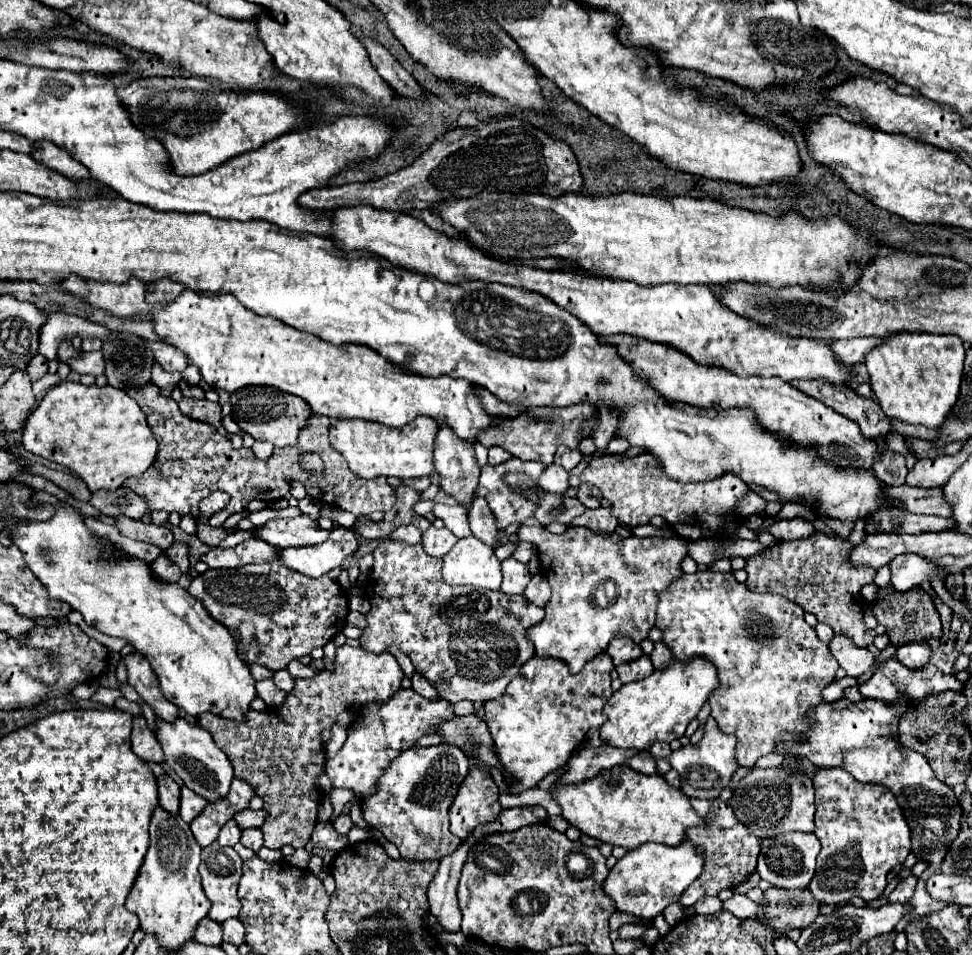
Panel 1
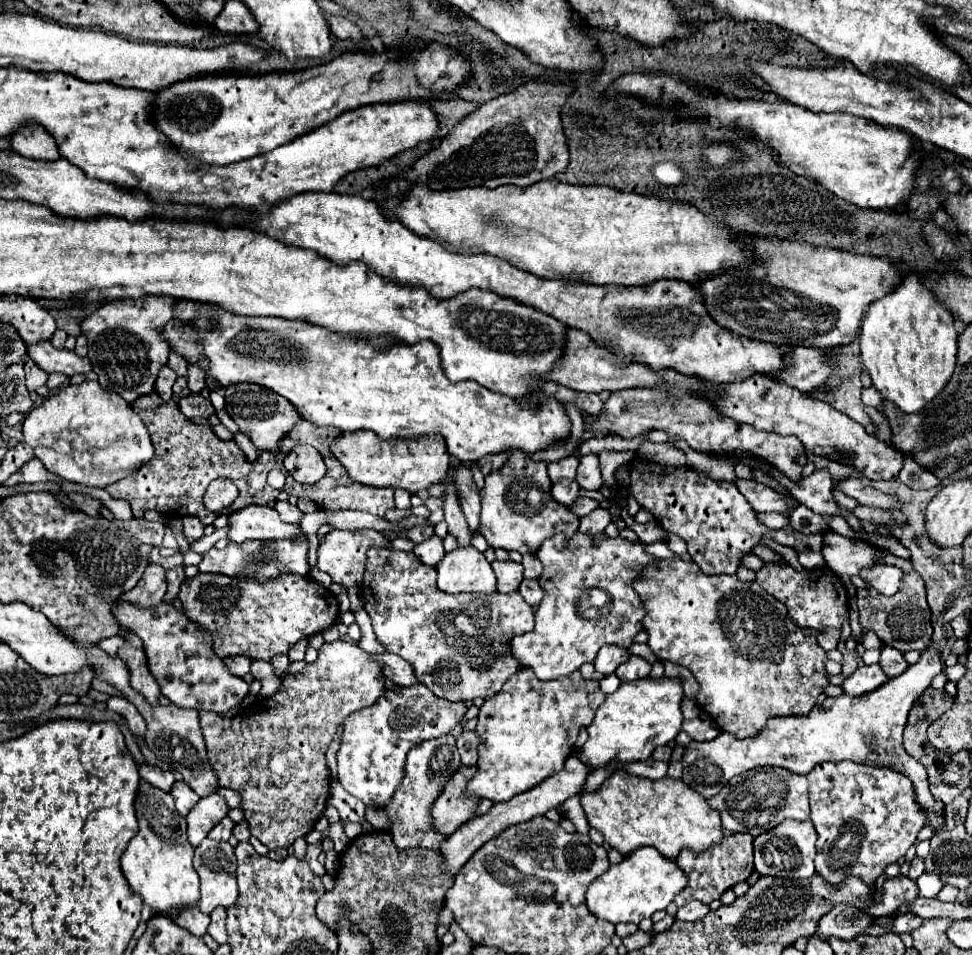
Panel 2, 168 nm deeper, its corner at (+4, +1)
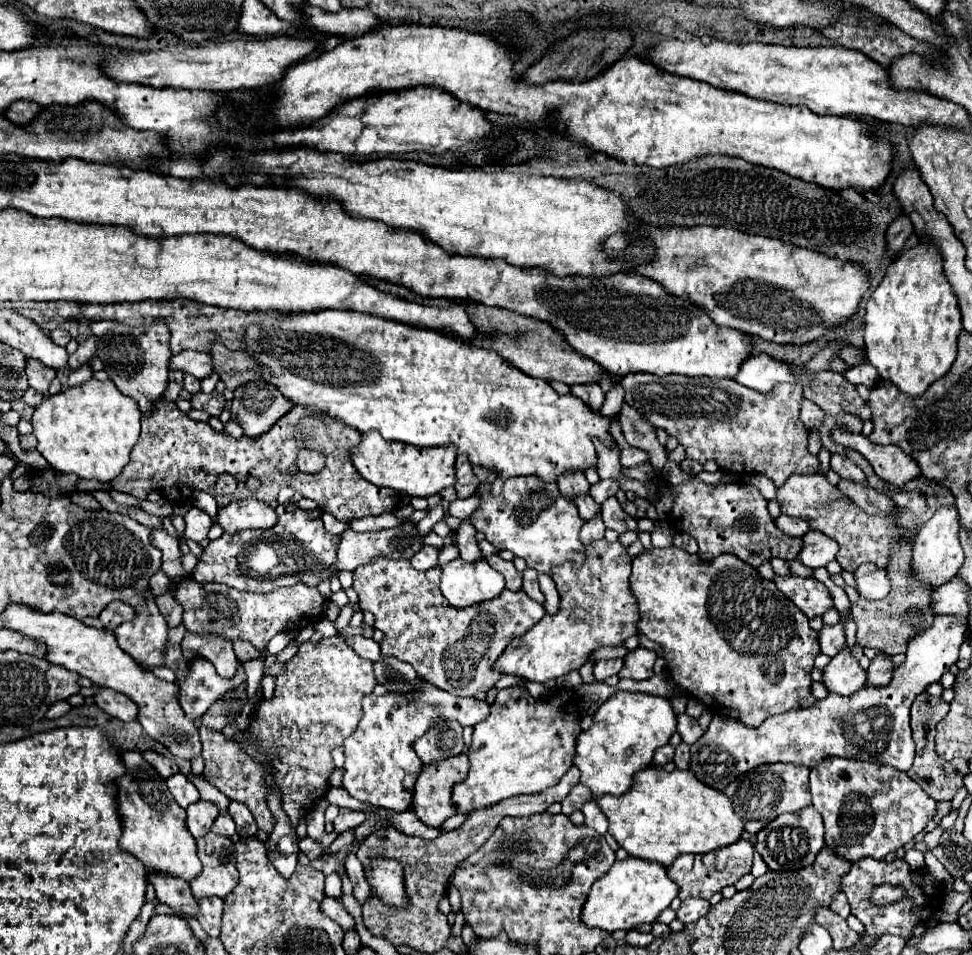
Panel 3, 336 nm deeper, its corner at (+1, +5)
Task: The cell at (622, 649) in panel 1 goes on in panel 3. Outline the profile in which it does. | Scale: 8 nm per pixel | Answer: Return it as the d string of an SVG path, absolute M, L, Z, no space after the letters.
M600 659L594 663L594 677L596 681L604 681L606 677L616 675L622 669L624 661L622 659Z

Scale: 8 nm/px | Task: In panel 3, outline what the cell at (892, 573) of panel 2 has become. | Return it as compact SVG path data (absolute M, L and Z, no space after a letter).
M864 563L854 571L856 591L866 599L882 599L890 593L890 579L886 569L878 569L874 563Z

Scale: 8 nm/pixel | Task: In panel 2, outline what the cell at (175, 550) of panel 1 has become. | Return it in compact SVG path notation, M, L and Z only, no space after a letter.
M173 567L173 569L167 571L167 585L169 585L169 589L167 589L165 599L163 599L165 603L173 603L175 601L177 593L179 593L179 585L183 583L183 579L185 579L183 567Z

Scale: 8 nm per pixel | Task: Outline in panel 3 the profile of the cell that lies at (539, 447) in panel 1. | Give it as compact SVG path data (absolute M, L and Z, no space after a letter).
M630 373L620 385L626 395L632 395L632 407L646 419L648 425L664 429L668 435L674 435L680 445L686 449L686 457L694 461L714 459L718 467L726 473L742 475L742 473L764 473L768 475L776 487L780 487L790 475L810 475L816 473L820 463L818 457L810 455L808 445L808 429L800 421L802 407L802 387L790 383L778 383L770 393L758 393L736 383L736 393L728 389L734 379L710 379L710 377L684 377L684 375L652 375L652 373Z

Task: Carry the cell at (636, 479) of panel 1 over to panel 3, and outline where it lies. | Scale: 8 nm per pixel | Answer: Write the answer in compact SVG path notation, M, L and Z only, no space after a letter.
M692 477L682 485L670 485L668 481L662 481L660 493L674 495L674 503L670 509L672 519L676 519L674 527L696 539L700 547L698 557L702 561L710 561L722 553L730 553L742 559L744 563L758 567L770 557L798 559L802 551L802 537L792 537L778 529L766 509L768 501L752 485L706 485L700 479Z

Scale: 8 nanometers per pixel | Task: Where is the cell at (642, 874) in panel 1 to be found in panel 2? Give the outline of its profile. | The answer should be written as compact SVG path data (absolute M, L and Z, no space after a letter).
M641 847L629 853L621 863L611 865L599 879L587 889L587 909L591 915L605 919L613 925L621 921L639 923L643 917L651 917L655 911L667 909L675 895L687 885L687 875L677 867L673 859L665 859L655 847Z

